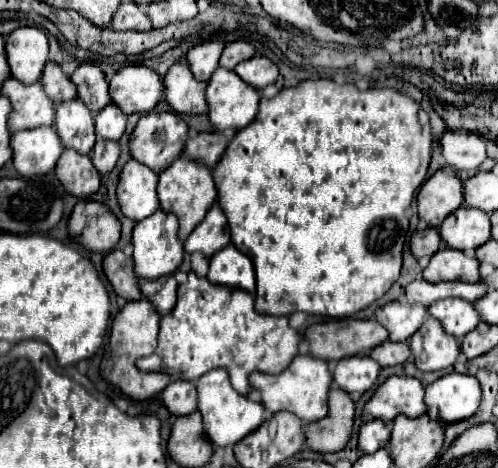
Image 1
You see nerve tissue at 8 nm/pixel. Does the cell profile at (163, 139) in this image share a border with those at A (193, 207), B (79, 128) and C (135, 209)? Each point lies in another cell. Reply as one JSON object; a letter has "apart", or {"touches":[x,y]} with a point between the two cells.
{"A":{"touches":[169,164]},"B":"apart","C":{"touches":[146,165]}}

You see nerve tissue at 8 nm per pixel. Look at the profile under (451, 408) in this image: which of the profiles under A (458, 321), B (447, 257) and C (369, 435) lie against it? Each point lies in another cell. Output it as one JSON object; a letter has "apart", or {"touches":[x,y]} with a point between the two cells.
{"A":"apart","B":"apart","C":"apart"}

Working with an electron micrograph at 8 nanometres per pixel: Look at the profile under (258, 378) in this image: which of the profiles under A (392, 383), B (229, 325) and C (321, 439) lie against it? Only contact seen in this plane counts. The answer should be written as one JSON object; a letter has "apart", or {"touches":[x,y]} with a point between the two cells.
{"A":"apart","B":{"touches":[268,373]},"C":{"touches":[327,408]}}

